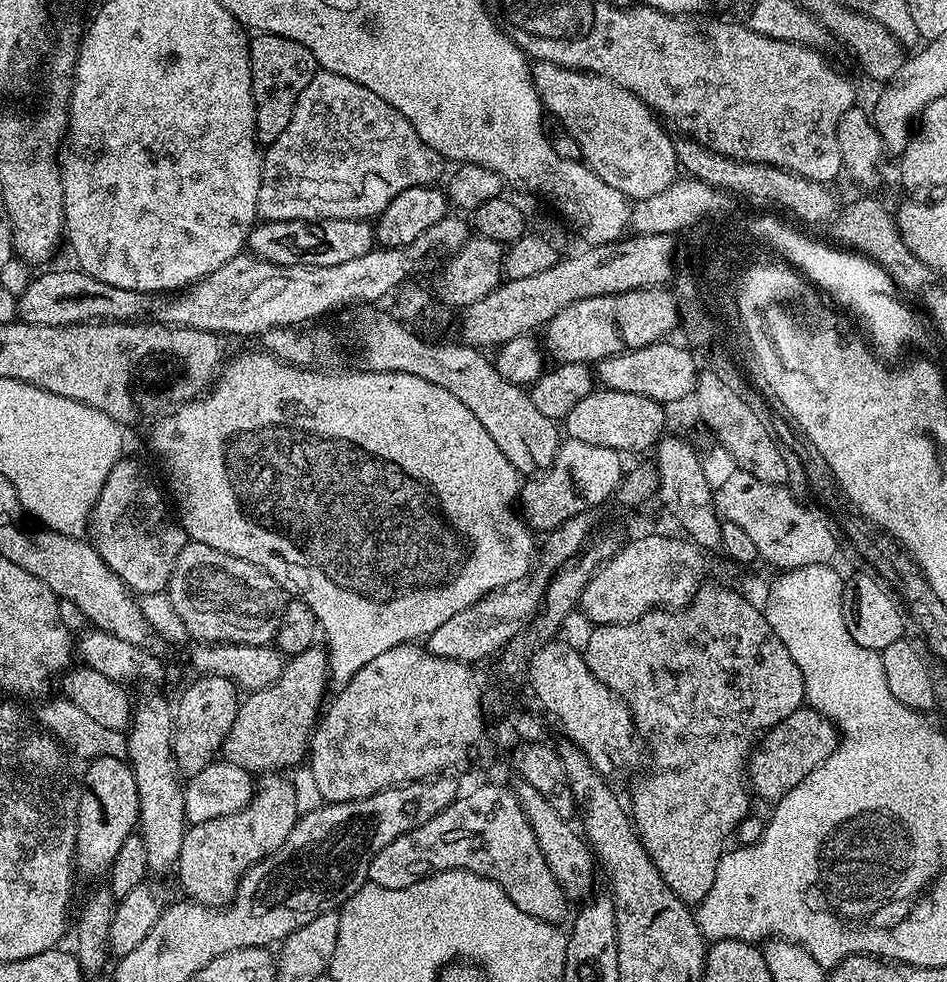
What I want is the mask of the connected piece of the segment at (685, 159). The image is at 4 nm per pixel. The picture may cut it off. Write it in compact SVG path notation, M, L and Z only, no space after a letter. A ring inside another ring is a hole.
M691 138L677 139L675 145L676 163L683 171L685 168L684 172L689 177L708 183L712 187L727 190L733 197L745 196L750 203L760 207L757 209L775 210L780 214L789 212L794 219L801 220L804 224L816 224L823 216L837 215L838 203L836 204L835 194L829 191L830 188L810 178L802 178L802 174L794 174L790 170L769 164L728 160Z

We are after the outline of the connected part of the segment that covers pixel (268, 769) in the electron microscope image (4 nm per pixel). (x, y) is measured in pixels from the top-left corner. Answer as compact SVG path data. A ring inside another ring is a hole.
M313 646L302 654L291 657L273 684L260 688L257 692L248 692L246 698L240 700L234 726L224 740L223 759L229 760L234 766L242 766L253 774L276 774L281 770L288 770L284 768L294 767L299 760L301 763L308 755L312 734L321 719L322 709L325 707L324 691L327 688L330 688L328 654L323 647Z

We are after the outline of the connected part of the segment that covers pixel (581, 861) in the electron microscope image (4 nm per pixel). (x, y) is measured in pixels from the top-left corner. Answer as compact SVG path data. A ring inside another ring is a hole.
M523 782L517 783L517 785L514 788L516 797L530 822L530 830L534 830L534 838L538 838L538 846L542 850L542 858L546 858L546 866L550 866L550 874L554 874L560 889L563 890L569 901L587 901L594 892L592 879L596 876L597 861L594 859L594 853L586 843L585 837L577 829L576 833L571 828L573 825L564 820L562 814L553 810L546 803L546 798L542 798L542 794L538 794L538 790L534 790L534 786Z

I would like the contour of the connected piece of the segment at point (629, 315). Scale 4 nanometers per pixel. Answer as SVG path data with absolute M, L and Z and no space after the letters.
M657 286L655 288L640 288L636 292L610 294L598 298L582 298L570 306L566 306L566 310L554 314L554 318L549 320L543 329L542 335L548 339L546 352L551 359L553 356L553 361L561 364L588 364L617 356L619 352L629 352L635 348L645 348L647 344L663 341L667 337L664 335L672 327L676 328L677 324L677 297L667 287Z

